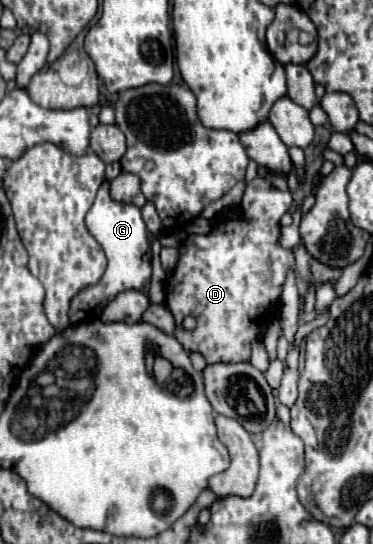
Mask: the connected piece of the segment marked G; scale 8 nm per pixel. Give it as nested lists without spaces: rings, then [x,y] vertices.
[[[105,181],[95,197],[95,203],[87,211],[87,229],[89,233],[97,239],[97,243],[103,247],[107,255],[107,269],[97,285],[85,287],[81,293],[77,293],[71,301],[69,317],[71,323],[81,323],[81,321],[95,321],[101,317],[105,305],[113,301],[117,293],[129,291],[129,289],[143,289],[149,279],[151,279],[151,249],[149,249],[149,233],[145,229],[143,217],[139,207],[129,205],[129,203],[117,203],[109,195],[109,183]]]

